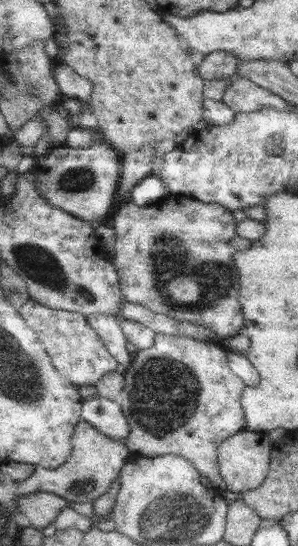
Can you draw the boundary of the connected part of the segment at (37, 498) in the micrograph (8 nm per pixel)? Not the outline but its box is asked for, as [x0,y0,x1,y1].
[16,491,73,530]

